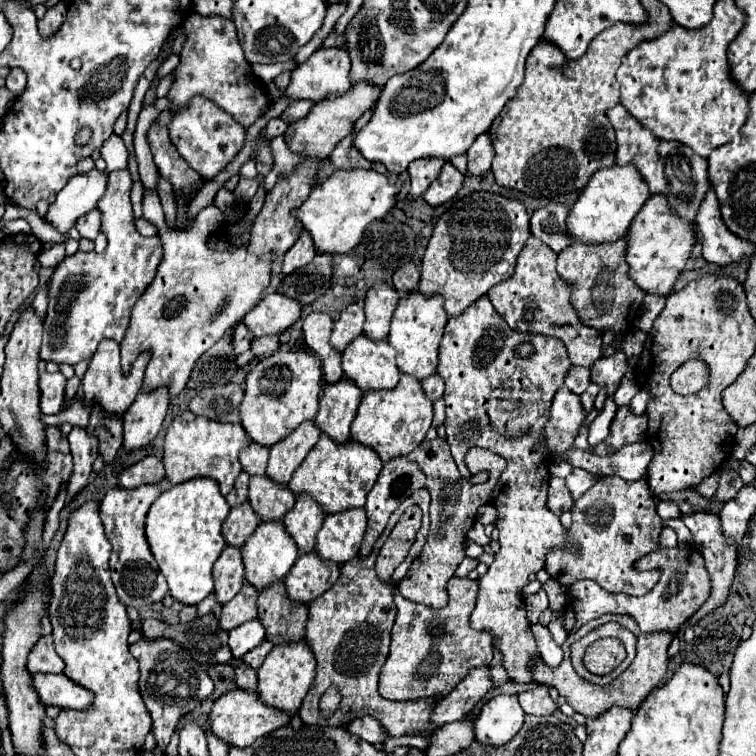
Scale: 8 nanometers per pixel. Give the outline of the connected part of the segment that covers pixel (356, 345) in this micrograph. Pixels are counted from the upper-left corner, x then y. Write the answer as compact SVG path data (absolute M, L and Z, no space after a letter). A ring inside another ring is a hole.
M363 334L347 346L347 352L343 352L343 372L363 394L391 390L401 378L391 346L385 340L367 340Z

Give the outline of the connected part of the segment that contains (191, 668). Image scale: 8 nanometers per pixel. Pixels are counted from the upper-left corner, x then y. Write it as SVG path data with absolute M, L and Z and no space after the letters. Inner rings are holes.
M141 638L131 648L131 654L139 662L141 678L139 678L139 692L151 716L151 732L161 748L167 748L171 734L175 732L177 722L193 712L197 702L209 698L213 694L213 680L207 672L197 664L187 650L179 648L173 640L145 640Z

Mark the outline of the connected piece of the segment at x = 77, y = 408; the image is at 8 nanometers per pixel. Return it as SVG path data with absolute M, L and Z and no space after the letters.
M73 400L63 412L55 414L55 416L45 416L43 414L43 420L45 424L63 424L63 422L69 422L71 426L81 426L81 428L87 428L87 422L89 422L89 406L83 404L83 400Z

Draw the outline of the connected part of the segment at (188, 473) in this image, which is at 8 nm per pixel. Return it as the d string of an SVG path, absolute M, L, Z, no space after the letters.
M185 410L179 414L167 434L165 434L165 450L163 450L163 464L167 472L169 484L181 484L197 476L207 476L219 482L219 490L223 496L227 496L241 474L239 464L239 452L249 444L243 426L241 424L221 424L211 422L203 416L195 416L193 412Z

